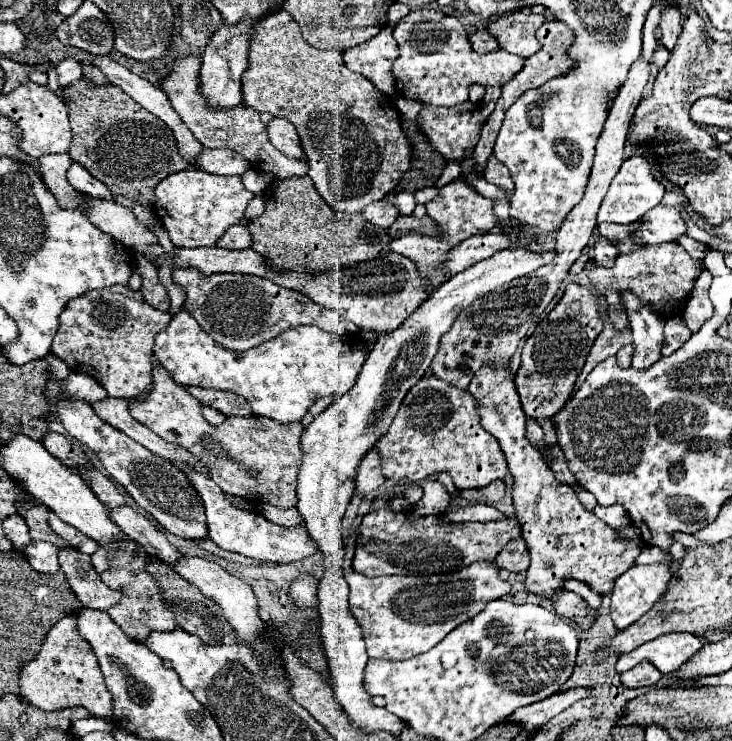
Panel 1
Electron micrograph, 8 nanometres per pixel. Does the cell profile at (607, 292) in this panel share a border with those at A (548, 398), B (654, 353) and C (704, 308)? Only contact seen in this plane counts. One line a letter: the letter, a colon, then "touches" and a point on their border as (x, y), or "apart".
A: touches (600, 299)
B: touches (640, 301)
C: touches (690, 293)

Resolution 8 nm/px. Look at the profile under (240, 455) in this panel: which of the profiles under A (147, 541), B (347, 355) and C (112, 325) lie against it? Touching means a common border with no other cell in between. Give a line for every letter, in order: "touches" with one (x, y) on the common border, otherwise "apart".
A: apart
B: touches (274, 419)
C: touches (151, 371)

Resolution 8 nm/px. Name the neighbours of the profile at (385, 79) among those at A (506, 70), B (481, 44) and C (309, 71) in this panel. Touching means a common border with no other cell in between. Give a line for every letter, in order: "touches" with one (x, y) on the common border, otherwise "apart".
A: touches (393, 61)
B: apart
C: touches (365, 77)

